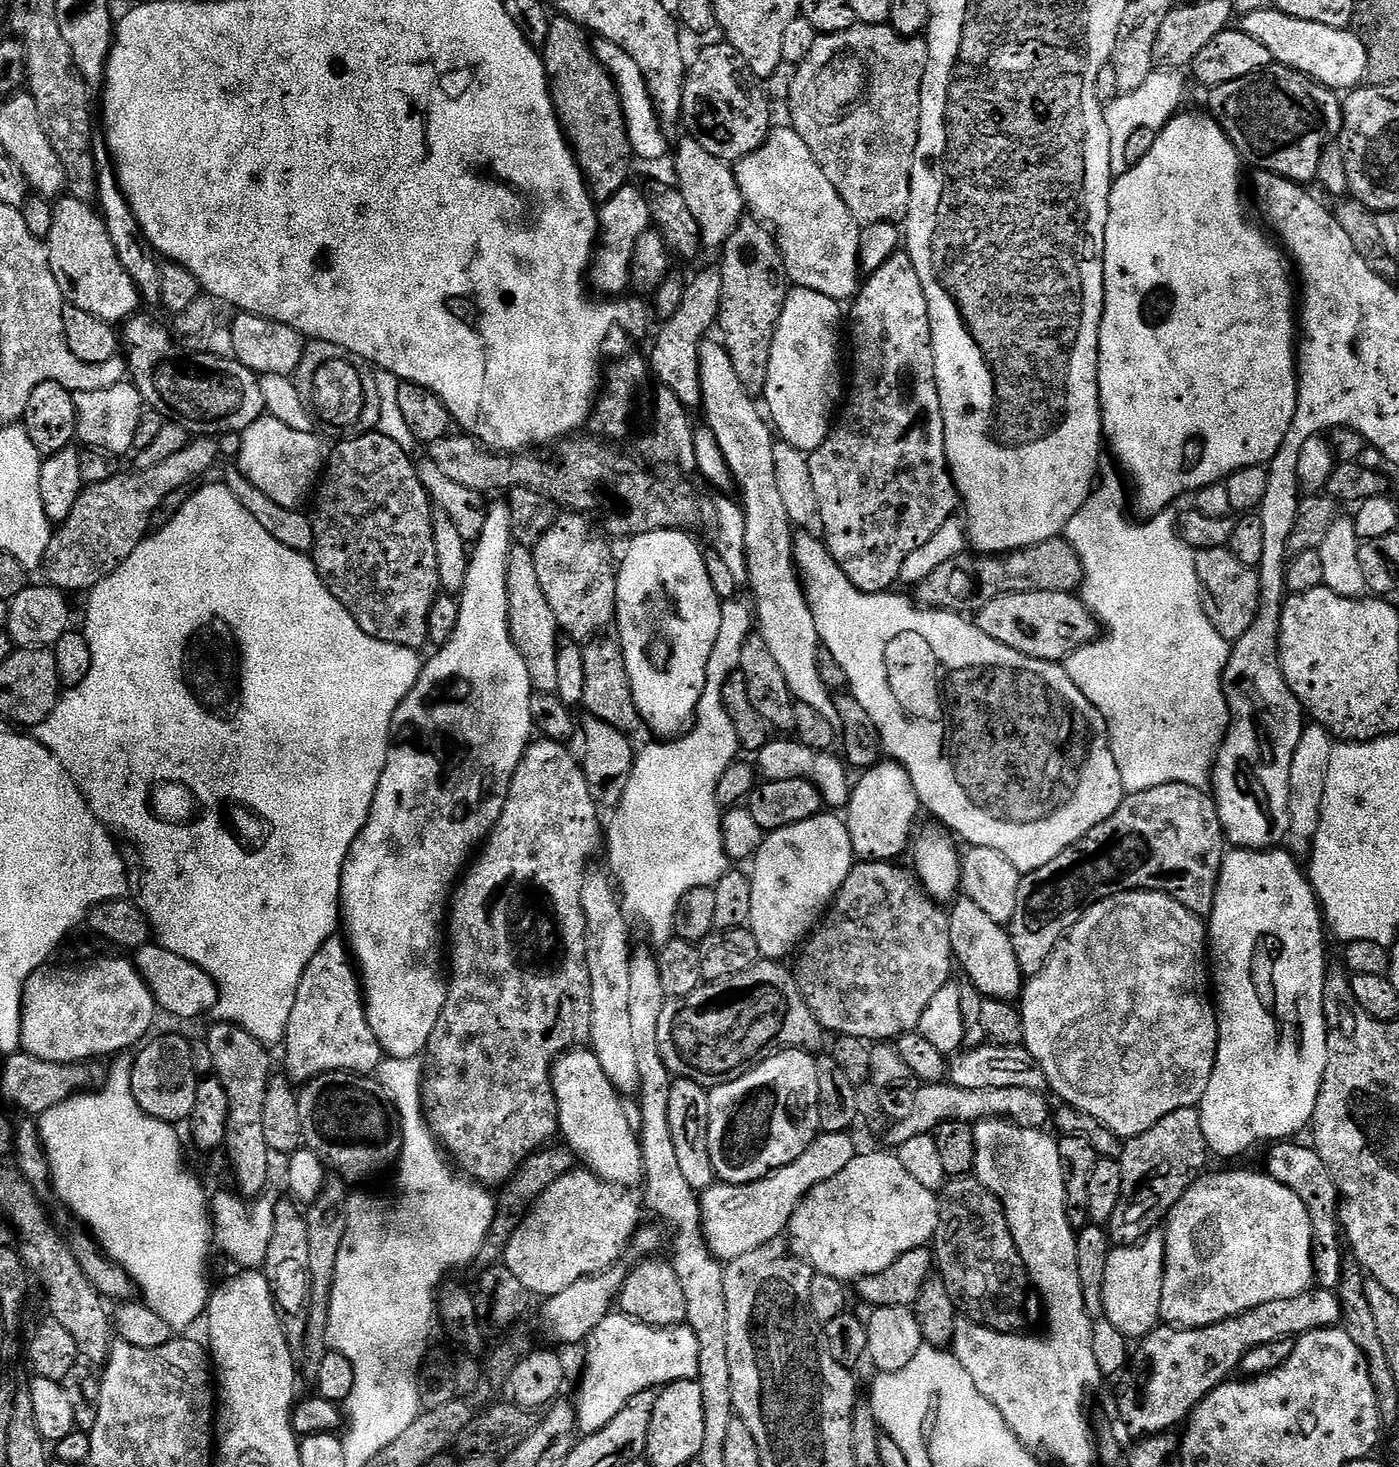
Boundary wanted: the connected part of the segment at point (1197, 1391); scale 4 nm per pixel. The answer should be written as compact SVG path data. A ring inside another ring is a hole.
M1313 1286L1302 1294L1294 1294L1294 1298L1282 1298L1278 1302L1266 1302L1266 1306L1254 1306L1254 1310L1235 1316L1229 1320L1206 1328L1178 1328L1161 1326L1155 1328L1145 1339L1139 1341L1140 1348L1131 1353L1126 1371L1120 1384L1120 1397L1116 1404L1120 1407L1120 1420L1128 1427L1132 1438L1162 1436L1173 1431L1172 1427L1183 1425L1188 1416L1219 1384L1225 1383L1239 1369L1242 1358L1256 1346L1266 1346L1266 1342L1274 1342L1278 1338L1299 1338L1323 1328L1334 1328L1341 1323L1343 1317L1339 1295L1331 1288Z

